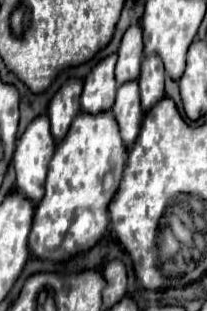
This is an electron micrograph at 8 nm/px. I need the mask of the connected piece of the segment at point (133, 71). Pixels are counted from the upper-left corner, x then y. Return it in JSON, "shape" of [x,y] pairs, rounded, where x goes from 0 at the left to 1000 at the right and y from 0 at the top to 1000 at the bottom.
{"shape":[[[628,80],[618,100],[599,106],[580,158],[570,158],[570,203],[560,203],[570,273],[667,254],[686,183],[696,183],[686,93],[667,80]]]}

